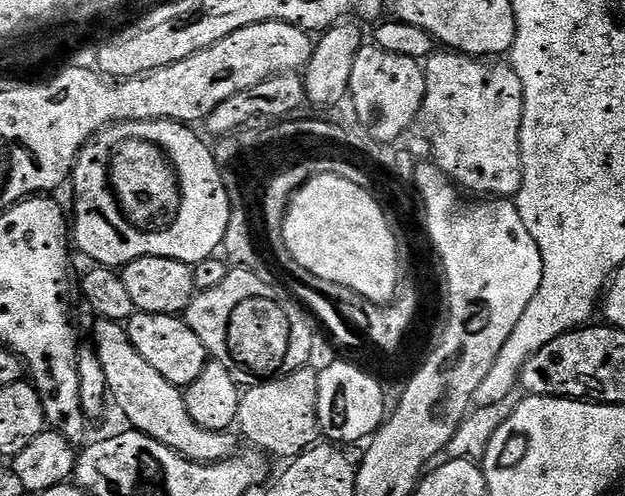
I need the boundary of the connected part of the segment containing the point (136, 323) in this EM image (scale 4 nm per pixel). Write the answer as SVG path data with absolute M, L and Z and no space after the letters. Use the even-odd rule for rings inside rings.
M136 312L134 316L125 323L129 340L133 340L133 348L169 380L169 384L180 388L186 388L201 376L206 368L209 355L205 344L197 340L197 332L189 328L182 317L174 314L141 314Z

